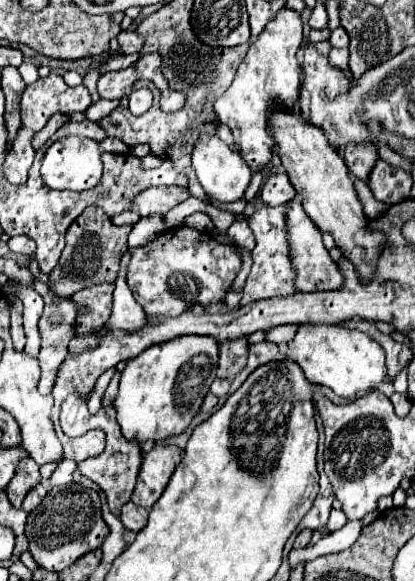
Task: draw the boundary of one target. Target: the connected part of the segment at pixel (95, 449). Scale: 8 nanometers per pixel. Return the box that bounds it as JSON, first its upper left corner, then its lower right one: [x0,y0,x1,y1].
[53,409,105,463]

